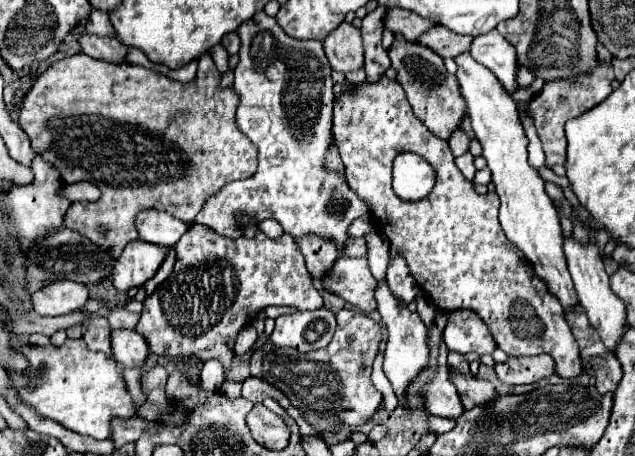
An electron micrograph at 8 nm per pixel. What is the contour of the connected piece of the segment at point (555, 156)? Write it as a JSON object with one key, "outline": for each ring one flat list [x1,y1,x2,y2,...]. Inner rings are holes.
{"outline":[[601,63,595,69,595,73,581,75,581,81,577,81,577,83,569,83,569,81,549,81,549,83,545,83,541,93,535,99,531,99,529,109,531,109,531,115,535,117,535,127,537,127,541,143,543,143,543,151,545,151,545,157,547,157,547,167,565,165,565,161,567,161,567,153,565,153,567,141,565,141,565,131,563,131,565,121,593,109,603,99,607,99,613,91,611,89,613,79,615,79,613,67]]}

